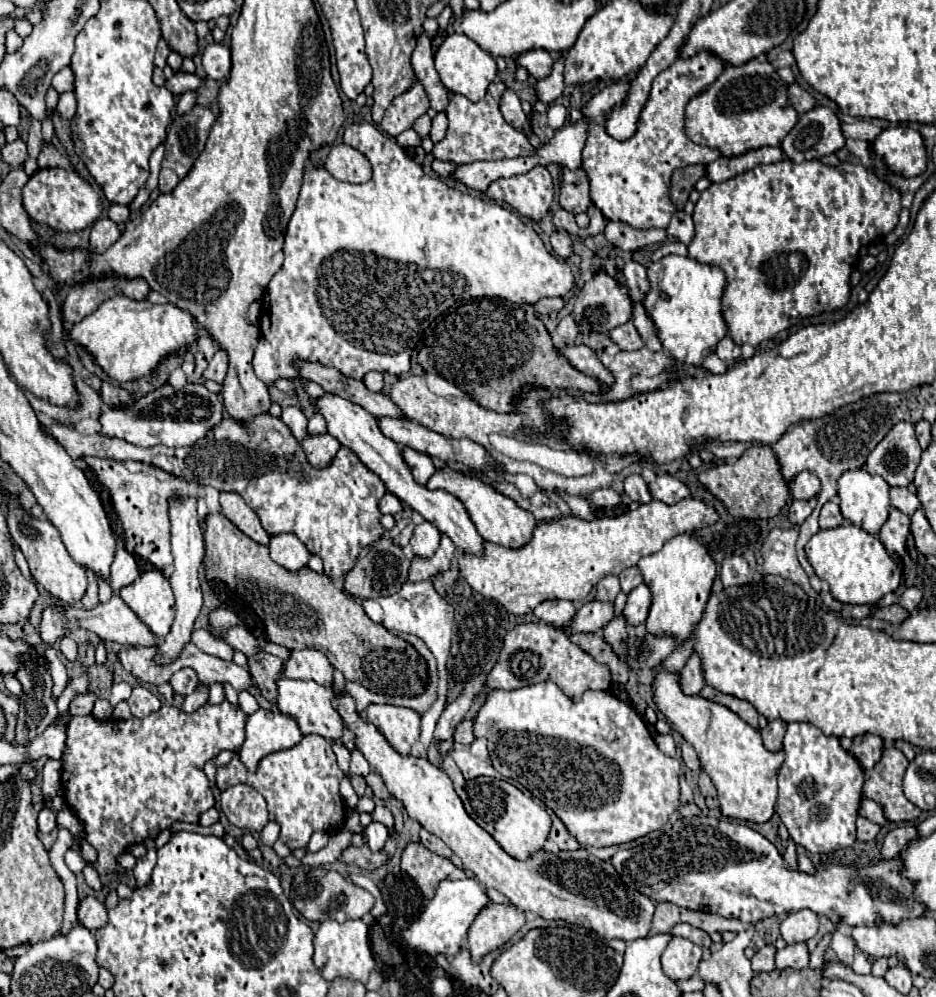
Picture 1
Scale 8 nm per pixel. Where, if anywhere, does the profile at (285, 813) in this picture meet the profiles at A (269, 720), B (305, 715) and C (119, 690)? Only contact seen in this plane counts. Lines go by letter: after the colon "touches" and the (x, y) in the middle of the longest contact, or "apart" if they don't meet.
A: touches (264, 756)
B: touches (320, 736)
C: apart

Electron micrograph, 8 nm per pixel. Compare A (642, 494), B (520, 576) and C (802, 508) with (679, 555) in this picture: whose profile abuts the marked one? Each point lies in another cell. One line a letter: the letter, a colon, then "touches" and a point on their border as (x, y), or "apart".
A: apart
B: touches (664, 543)
C: apart

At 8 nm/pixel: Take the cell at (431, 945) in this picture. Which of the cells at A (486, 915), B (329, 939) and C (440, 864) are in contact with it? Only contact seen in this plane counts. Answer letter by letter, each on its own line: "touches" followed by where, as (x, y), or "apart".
A: touches (473, 920)
B: apart
C: touches (443, 880)

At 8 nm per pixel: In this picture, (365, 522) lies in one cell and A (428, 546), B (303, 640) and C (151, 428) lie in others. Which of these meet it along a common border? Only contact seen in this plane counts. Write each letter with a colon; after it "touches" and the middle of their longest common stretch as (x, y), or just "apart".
A: apart
B: touches (328, 577)
C: touches (161, 443)

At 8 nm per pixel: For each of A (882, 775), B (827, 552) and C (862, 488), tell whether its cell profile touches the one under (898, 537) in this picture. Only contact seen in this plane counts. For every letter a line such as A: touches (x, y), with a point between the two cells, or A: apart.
A: apart
B: touches (887, 550)
C: touches (885, 520)

